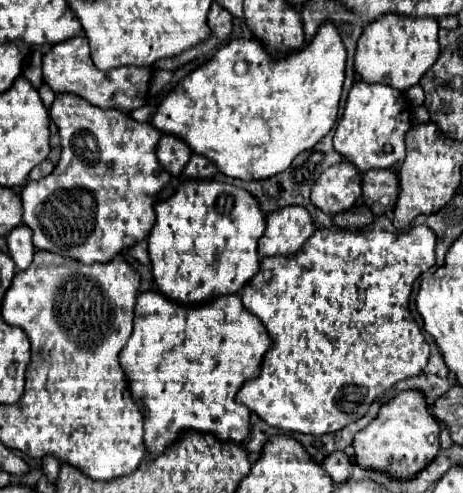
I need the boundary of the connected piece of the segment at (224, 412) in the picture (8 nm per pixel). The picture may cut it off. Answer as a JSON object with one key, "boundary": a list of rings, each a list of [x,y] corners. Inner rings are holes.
{"boundary":[[[145,292],[145,294],[139,294],[139,300],[137,300],[137,308],[135,308],[135,322],[133,322],[133,334],[129,338],[129,342],[125,344],[125,348],[121,350],[121,356],[119,356],[119,362],[121,362],[121,368],[123,368],[123,374],[125,374],[125,380],[127,380],[127,388],[129,388],[129,394],[131,398],[137,400],[139,404],[139,410],[143,414],[143,420],[145,420],[145,448],[149,452],[149,458],[157,458],[159,454],[165,452],[165,448],[169,444],[173,444],[177,438],[183,436],[183,432],[205,432],[205,434],[213,434],[217,440],[221,442],[235,442],[235,444],[243,444],[249,436],[249,408],[245,408],[243,404],[237,404],[235,400],[235,394],[239,392],[239,388],[251,380],[253,376],[257,376],[261,372],[261,362],[263,362],[263,356],[265,352],[271,348],[271,338],[269,334],[265,332],[263,324],[257,320],[257,316],[251,316],[249,312],[245,312],[239,296],[219,296],[211,302],[205,302],[201,306],[179,306],[179,304],[173,304],[171,300],[165,300],[165,296],[161,296],[159,292]]]}

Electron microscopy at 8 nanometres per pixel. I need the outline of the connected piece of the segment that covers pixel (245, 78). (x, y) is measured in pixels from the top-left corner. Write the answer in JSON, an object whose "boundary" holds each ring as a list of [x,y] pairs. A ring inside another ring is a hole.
{"boundary":[[[323,24],[317,32],[317,36],[313,38],[313,42],[309,46],[305,46],[303,50],[299,52],[293,52],[285,58],[275,58],[271,56],[269,52],[265,54],[265,48],[261,46],[261,42],[255,42],[255,40],[231,40],[229,44],[221,46],[211,60],[207,60],[203,66],[199,66],[197,70],[193,70],[191,74],[187,74],[171,92],[167,92],[167,96],[159,102],[155,114],[149,118],[149,122],[159,128],[163,134],[171,134],[179,140],[183,140],[193,154],[199,154],[199,156],[205,156],[209,162],[213,162],[217,166],[217,170],[229,178],[239,178],[239,180],[267,180],[283,170],[289,168],[289,164],[293,162],[293,158],[309,148],[313,148],[335,124],[337,120],[337,110],[339,110],[339,98],[341,98],[341,88],[343,88],[343,80],[345,80],[345,46],[341,44],[341,38],[337,36],[337,30],[333,28],[333,24]],[[239,62],[245,62],[247,68],[243,74],[237,74],[237,64]]]}

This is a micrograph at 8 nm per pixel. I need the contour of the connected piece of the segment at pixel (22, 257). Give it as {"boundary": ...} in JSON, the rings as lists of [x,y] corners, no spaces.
{"boundary":[[[23,224],[17,226],[9,236],[7,236],[7,246],[9,246],[9,254],[17,266],[17,270],[25,270],[31,266],[33,262],[33,242],[31,242],[31,232],[29,228],[25,228]]]}

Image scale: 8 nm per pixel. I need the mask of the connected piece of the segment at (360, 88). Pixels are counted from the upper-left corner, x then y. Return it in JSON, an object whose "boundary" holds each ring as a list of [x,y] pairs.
{"boundary":[[[355,82],[341,122],[333,136],[333,148],[361,174],[375,168],[393,168],[405,158],[405,134],[411,128],[411,108],[405,92],[397,92],[385,84]]]}

